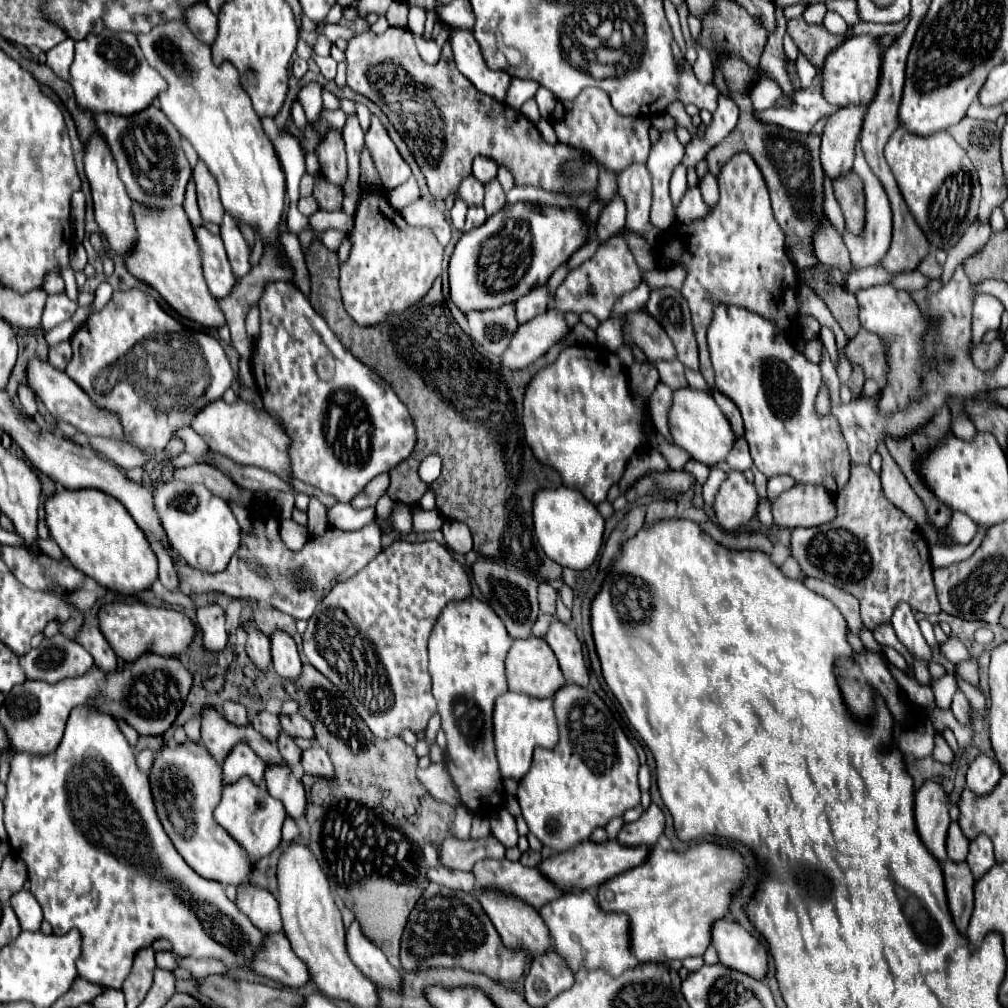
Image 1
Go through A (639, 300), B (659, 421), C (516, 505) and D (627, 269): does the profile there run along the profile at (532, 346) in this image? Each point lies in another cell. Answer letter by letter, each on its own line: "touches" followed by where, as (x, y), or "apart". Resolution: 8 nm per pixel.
A: apart
B: apart
C: touches (537, 359)
D: touches (557, 308)

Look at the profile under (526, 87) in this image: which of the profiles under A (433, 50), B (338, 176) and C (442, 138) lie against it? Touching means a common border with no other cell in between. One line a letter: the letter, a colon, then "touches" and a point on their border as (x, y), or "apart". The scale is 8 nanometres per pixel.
A: apart
B: apart
C: touches (511, 106)

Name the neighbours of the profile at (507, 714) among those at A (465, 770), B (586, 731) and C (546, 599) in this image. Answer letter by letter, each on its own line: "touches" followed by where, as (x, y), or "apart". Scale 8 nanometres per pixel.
A: touches (493, 735)
B: touches (544, 747)
C: apart

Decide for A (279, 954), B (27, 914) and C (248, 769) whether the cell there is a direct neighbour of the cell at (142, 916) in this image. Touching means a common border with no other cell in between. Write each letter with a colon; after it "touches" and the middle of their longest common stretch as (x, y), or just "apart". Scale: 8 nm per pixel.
A: touches (258, 948)
B: touches (37, 901)
C: apart

